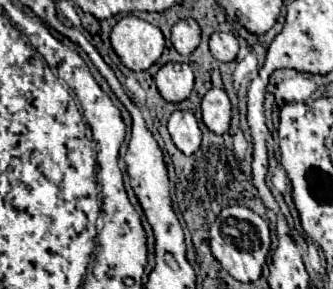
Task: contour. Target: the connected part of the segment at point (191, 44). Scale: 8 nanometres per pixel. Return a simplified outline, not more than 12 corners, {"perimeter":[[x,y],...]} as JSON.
{"perimeter":[[194,19],[172,27],[170,39],[180,55],[190,55],[200,43]]}

